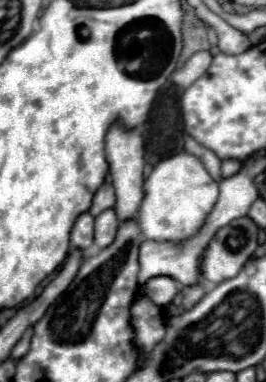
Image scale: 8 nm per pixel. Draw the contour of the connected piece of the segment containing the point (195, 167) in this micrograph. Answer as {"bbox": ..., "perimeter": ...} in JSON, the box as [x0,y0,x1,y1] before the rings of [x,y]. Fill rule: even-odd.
{"bbox":[139,151,219,243],"perimeter":[[[183,151],[163,159],[153,167],[151,175],[145,179],[145,199],[139,211],[139,225],[143,237],[161,243],[187,241],[203,227],[207,215],[211,213],[217,201],[217,195],[219,195],[217,181],[211,179],[211,175],[205,171],[203,163],[197,157]]]}

